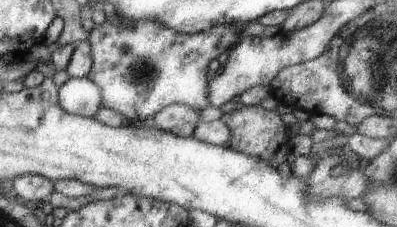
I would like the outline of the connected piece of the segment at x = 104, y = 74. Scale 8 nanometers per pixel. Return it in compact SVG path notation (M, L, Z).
M106 20L102 25L96 25L92 32L89 34L87 39L91 45L91 54L93 57L93 68L88 74L88 77L101 88L102 95L102 107L113 109L116 113L119 113L122 117L125 117L132 124L142 124L149 116L155 116L160 110L163 110L165 107L171 106L172 104L184 104L190 106L192 109L200 112L206 109L207 106L210 106L209 102L209 82L208 81L208 72L209 64L214 59L223 59L228 51L230 51L234 46L239 42L240 38L240 28L234 25L217 25L209 30L194 34L188 35L183 33L175 32L171 29L166 29L161 23L155 21L147 22L131 22L124 21L121 26L114 26L108 20Z

